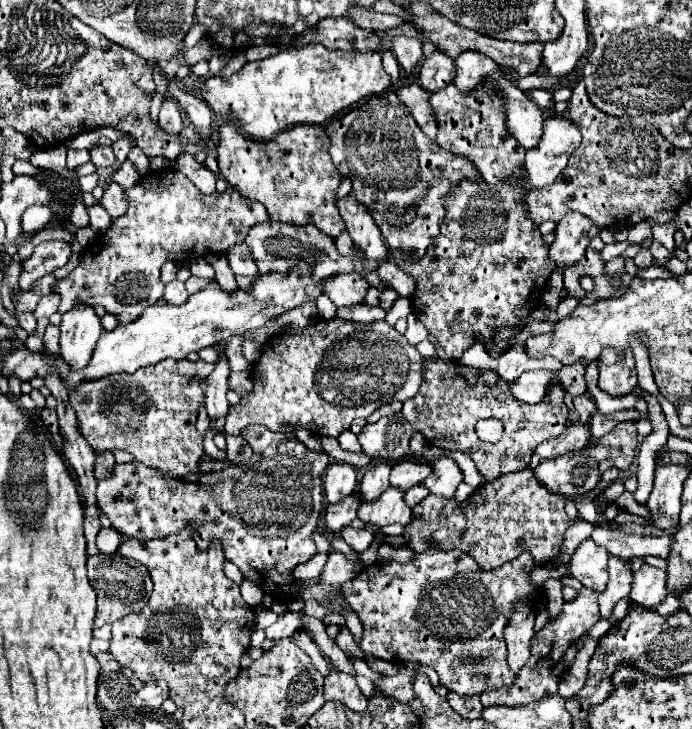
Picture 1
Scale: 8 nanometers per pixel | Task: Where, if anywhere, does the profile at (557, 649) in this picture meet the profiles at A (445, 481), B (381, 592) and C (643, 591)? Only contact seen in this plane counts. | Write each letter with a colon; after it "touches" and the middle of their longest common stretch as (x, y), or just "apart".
A: apart
B: touches (501, 688)
C: apart

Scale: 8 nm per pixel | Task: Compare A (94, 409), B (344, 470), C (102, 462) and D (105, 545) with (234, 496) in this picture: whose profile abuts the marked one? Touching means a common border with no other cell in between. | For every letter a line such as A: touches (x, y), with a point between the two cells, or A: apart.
A: touches (181, 475)
B: touches (321, 482)
C: touches (108, 478)
D: touches (118, 531)

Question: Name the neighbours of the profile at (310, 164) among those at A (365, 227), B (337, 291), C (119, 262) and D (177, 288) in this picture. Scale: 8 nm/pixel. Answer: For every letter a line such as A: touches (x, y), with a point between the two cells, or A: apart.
A: touches (339, 214)
B: apart
C: touches (252, 200)
D: apart

